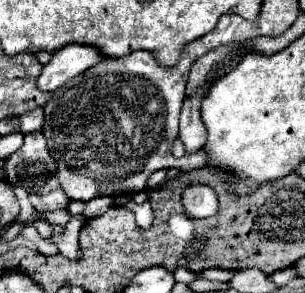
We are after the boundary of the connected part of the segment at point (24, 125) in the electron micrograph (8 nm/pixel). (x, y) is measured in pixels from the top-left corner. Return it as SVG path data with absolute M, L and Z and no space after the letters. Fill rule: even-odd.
M34 108L34 110L24 112L22 116L18 116L18 120L20 120L20 132L22 134L40 132L42 124L44 124L44 110L42 108Z

